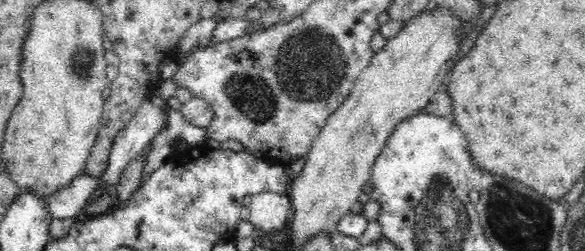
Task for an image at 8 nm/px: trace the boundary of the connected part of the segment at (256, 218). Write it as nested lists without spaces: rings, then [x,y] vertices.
[[[288,191],[284,193],[261,192],[251,195],[249,222],[258,230],[274,232],[288,225],[288,216],[293,212]]]

